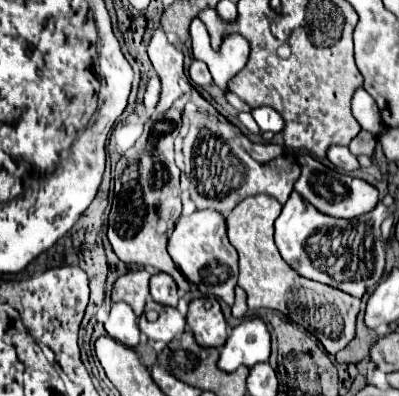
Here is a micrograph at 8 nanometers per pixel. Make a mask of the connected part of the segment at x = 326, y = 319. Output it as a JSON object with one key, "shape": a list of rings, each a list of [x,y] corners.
{"shape":[[[254,195],[242,199],[226,217],[228,239],[240,255],[238,285],[246,291],[248,307],[252,311],[274,309],[288,315],[296,325],[310,329],[310,333],[320,339],[330,355],[336,355],[354,339],[360,299],[330,285],[304,279],[294,269],[288,269],[274,243],[274,221],[280,211],[282,205],[274,197]]]}

